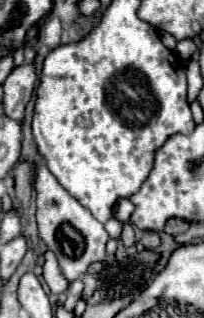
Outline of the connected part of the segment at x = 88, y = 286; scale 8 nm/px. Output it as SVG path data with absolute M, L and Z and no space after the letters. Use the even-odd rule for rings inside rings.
M45 161L35 163L37 165L37 179L35 179L35 189L37 189L37 225L39 225L39 235L43 243L47 245L49 251L55 253L59 261L59 269L65 275L67 283L73 283L77 279L83 281L83 297L91 297L97 287L99 287L99 275L97 273L87 273L91 263L115 263L115 255L107 253L107 241L109 235L103 229L103 223L99 223L89 209L81 207L59 183L49 175L49 169L45 167Z

